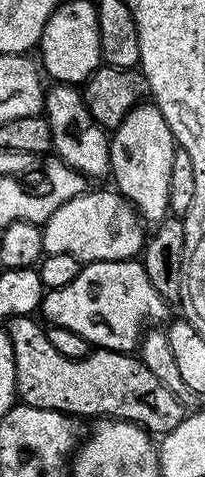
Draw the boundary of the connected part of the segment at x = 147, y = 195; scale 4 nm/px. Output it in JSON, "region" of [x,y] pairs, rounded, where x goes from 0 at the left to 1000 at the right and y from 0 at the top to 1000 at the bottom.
{"region":[[[693,212],[595,247],[585,262],[537,283],[537,367],[576,407],[600,409],[698,461],[766,463],[810,457],[820,430],[820,369],[839,363],[839,329],[859,314],[849,281],[820,270],[820,254],[746,214]]]}

